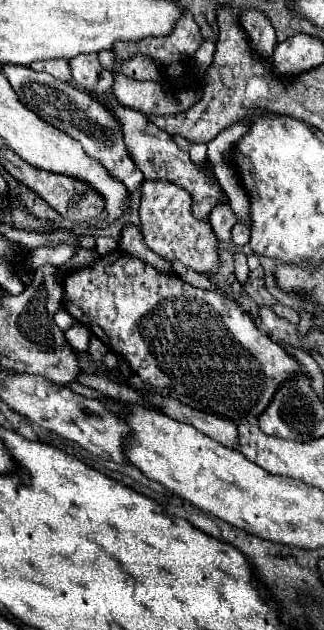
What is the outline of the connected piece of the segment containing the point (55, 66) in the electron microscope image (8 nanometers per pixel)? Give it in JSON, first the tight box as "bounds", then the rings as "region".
{"bounds":[30,58,72,82],"region":[[[56,58],[56,60],[38,60],[38,62],[30,64],[30,68],[36,70],[36,72],[48,72],[48,74],[52,74],[54,78],[58,78],[62,82],[72,82],[68,60],[62,60],[62,58]]]}

